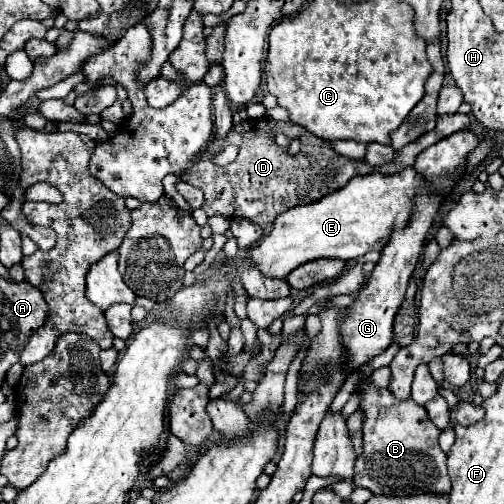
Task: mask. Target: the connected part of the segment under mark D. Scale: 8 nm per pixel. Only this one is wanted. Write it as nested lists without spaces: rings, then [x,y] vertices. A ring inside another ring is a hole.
[[[455,113],[455,115],[445,115],[445,117],[437,117],[437,127],[425,135],[421,135],[417,141],[409,143],[407,147],[403,147],[401,151],[397,151],[395,159],[387,165],[379,165],[379,167],[371,167],[365,161],[353,161],[339,155],[319,137],[315,137],[313,133],[305,131],[303,127],[295,125],[295,123],[283,123],[283,121],[265,121],[261,119],[247,119],[239,125],[233,125],[233,129],[227,135],[227,143],[235,143],[239,147],[239,155],[234,162],[225,167],[215,165],[213,163],[213,155],[217,145],[209,145],[199,159],[193,163],[193,169],[187,169],[185,175],[181,175],[181,181],[199,187],[201,191],[205,191],[205,203],[203,209],[205,213],[211,215],[223,215],[223,217],[245,217],[257,225],[267,225],[271,223],[279,213],[289,211],[291,207],[303,205],[303,203],[313,203],[317,199],[321,199],[327,193],[333,193],[337,189],[341,189],[349,179],[357,177],[357,175],[369,175],[369,173],[399,173],[405,167],[411,167],[415,163],[415,157],[435,145],[437,141],[457,133],[457,131],[465,131],[469,129],[469,117]],[[271,129],[275,129],[275,133],[271,133]],[[279,131],[285,131],[289,137],[299,135],[303,141],[301,151],[291,157],[287,153],[287,149],[281,149],[275,143],[275,135]],[[237,175],[243,175],[241,181],[237,181]]]

